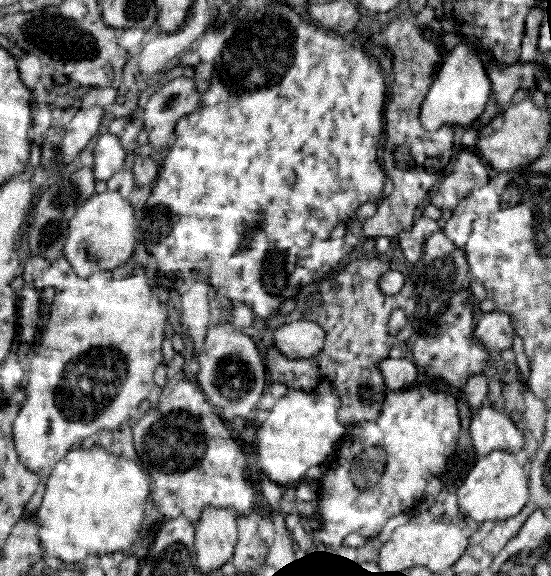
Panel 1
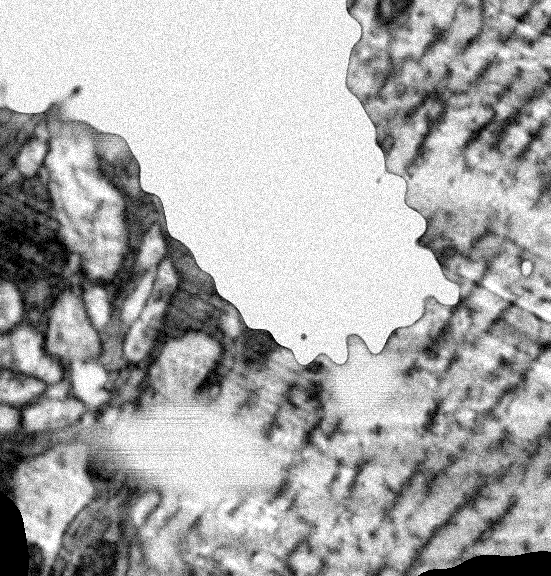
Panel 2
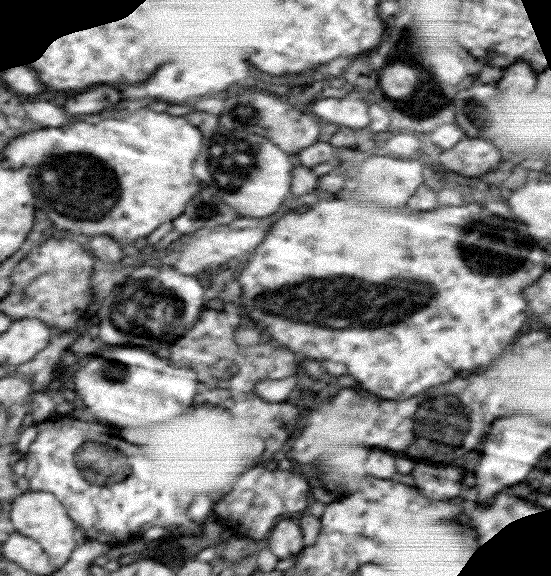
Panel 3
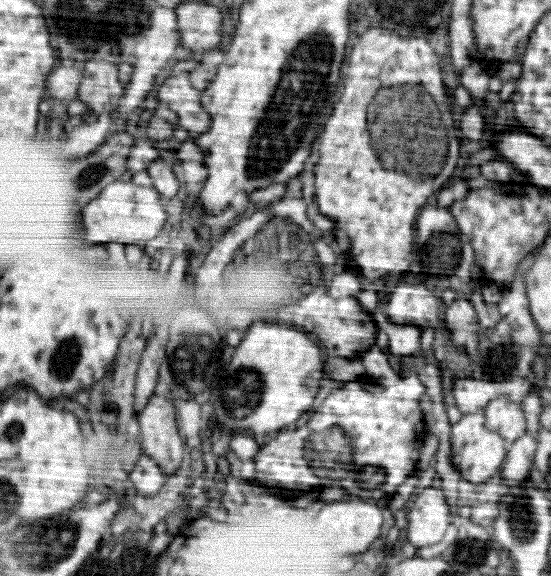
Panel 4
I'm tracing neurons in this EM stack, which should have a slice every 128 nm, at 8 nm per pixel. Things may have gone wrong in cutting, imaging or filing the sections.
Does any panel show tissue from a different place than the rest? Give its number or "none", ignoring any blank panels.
2

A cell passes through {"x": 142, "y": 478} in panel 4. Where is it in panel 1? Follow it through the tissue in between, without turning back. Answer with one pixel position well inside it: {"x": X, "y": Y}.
{"x": 170, "y": 566}

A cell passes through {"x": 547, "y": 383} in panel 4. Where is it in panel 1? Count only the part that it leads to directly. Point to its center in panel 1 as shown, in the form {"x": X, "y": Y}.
{"x": 533, "y": 226}

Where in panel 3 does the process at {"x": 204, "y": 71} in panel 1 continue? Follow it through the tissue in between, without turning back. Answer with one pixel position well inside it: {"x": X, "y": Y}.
{"x": 425, "y": 200}

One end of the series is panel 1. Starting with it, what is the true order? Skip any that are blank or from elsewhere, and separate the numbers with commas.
1, 3, 4

